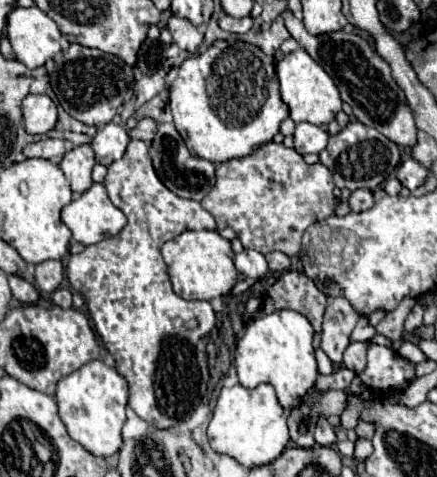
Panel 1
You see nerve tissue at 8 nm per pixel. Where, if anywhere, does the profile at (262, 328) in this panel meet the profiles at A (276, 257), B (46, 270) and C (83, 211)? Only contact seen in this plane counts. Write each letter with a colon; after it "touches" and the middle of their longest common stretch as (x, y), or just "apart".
A: apart
B: apart
C: apart

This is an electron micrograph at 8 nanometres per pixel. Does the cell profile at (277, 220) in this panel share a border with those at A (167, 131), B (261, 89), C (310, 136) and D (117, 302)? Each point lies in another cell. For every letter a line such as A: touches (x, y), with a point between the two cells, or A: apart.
A: touches (213, 185)
B: touches (244, 156)
C: touches (297, 152)
D: touches (210, 213)

